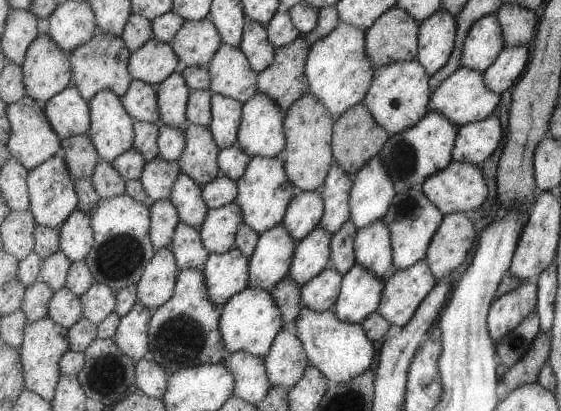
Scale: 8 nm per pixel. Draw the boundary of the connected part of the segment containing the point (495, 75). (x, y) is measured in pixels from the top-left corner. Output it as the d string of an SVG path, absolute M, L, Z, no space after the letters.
M530 45L506 47L485 72L489 89L502 93L515 86L530 62L530 53Z

